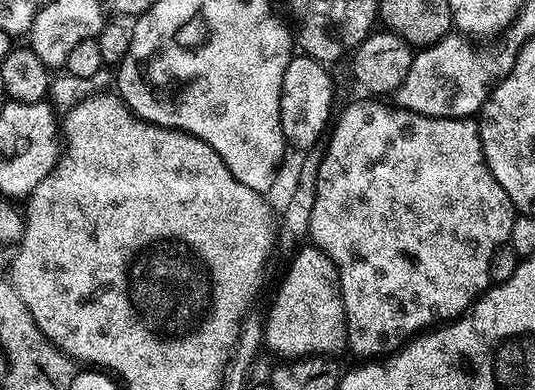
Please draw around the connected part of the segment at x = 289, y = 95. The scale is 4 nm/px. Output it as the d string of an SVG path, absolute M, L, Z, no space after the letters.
M300 53L294 54L287 65L287 73L283 73L281 90L281 124L286 144L290 148L308 149L322 142L330 126L329 114L333 111L333 79L329 76L329 71L330 68L326 64Z

